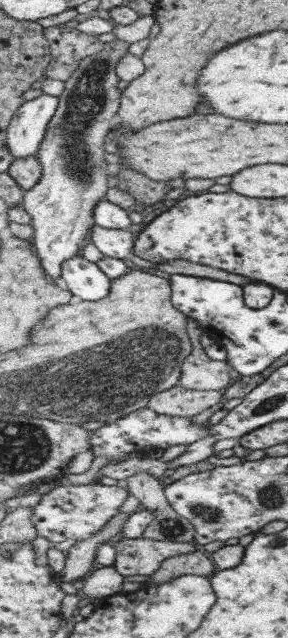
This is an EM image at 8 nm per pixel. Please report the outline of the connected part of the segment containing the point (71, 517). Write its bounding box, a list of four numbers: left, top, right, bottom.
[33,483,130,543]

